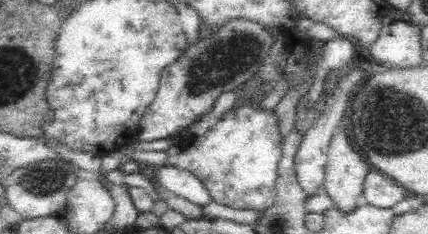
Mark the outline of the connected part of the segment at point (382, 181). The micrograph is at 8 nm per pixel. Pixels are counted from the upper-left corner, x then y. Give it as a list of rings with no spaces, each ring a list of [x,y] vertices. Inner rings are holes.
[[[372,169],[364,182],[363,195],[368,204],[378,208],[392,208],[405,198],[406,189],[388,178],[386,174]]]

